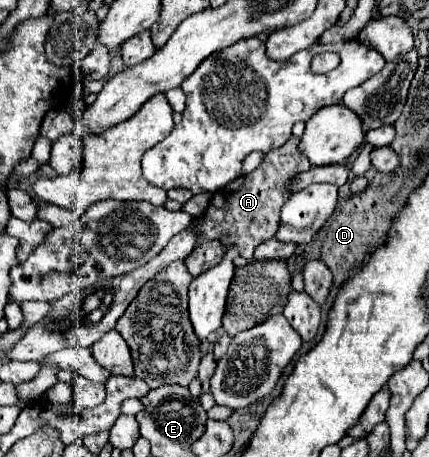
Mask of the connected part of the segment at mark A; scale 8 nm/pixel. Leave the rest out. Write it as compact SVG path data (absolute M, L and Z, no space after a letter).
M290 138L284 146L278 150L270 150L260 166L248 176L240 176L238 180L226 184L220 188L212 200L208 210L202 214L202 218L196 222L194 228L200 230L200 238L206 240L222 240L222 244L236 244L240 250L240 256L244 256L248 262L252 260L252 252L258 244L270 240L280 222L280 208L284 200L290 196L286 182L298 174L310 168L310 162L304 154L298 152L298 138Z

